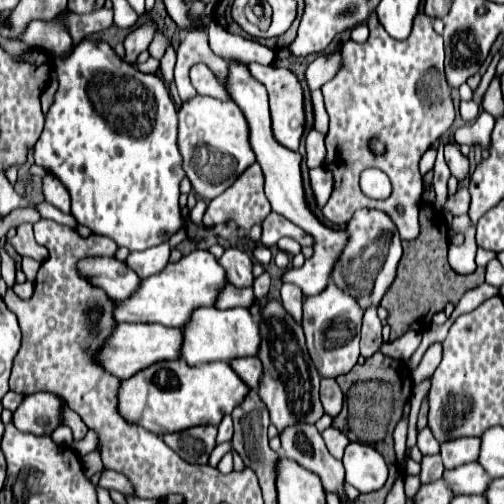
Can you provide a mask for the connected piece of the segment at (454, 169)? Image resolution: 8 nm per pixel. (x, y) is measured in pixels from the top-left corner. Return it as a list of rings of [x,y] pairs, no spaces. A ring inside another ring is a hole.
[[[445,144],[445,162],[451,170],[451,174],[463,182],[469,176],[469,158],[465,158],[455,144]]]

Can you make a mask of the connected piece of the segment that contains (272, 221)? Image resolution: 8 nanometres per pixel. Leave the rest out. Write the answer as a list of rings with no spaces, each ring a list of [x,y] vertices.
[[[271,212],[271,214],[265,218],[265,222],[263,222],[261,242],[263,242],[265,246],[275,246],[277,240],[283,238],[283,236],[295,238],[301,246],[313,246],[313,238],[311,238],[307,232],[303,232],[299,226],[293,226],[287,218]]]

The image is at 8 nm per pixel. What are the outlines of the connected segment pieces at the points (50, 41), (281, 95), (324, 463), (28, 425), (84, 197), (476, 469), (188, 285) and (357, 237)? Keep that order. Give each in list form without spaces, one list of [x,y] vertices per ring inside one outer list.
[[[63,12],[61,16],[57,16],[49,22],[33,20],[33,24],[29,24],[29,28],[25,30],[25,34],[19,36],[19,40],[23,40],[25,44],[29,44],[33,48],[53,50],[57,56],[69,52],[73,40],[69,36],[65,16],[67,16],[67,12]]]
[[[249,64],[251,74],[267,88],[269,94],[269,110],[271,110],[271,130],[273,138],[279,140],[281,146],[289,150],[297,150],[301,136],[303,136],[303,124],[305,124],[305,114],[303,114],[303,88],[297,80],[297,76],[285,68],[273,68],[273,66],[261,66],[261,64]]]
[[[315,424],[287,426],[279,432],[279,436],[285,456],[295,460],[303,468],[315,472],[321,478],[325,490],[331,490],[339,498],[345,498],[343,494],[345,470],[341,468],[341,460],[329,454]]]
[[[35,392],[21,400],[13,412],[13,424],[21,432],[49,436],[61,418],[61,400],[49,392]]]
[[[81,40],[81,44],[71,52],[71,56],[65,62],[57,64],[57,76],[59,86],[53,104],[45,116],[45,128],[41,132],[41,138],[33,146],[35,164],[43,166],[47,172],[51,172],[55,178],[61,180],[61,184],[71,194],[71,214],[77,218],[79,224],[89,226],[95,234],[107,236],[117,246],[125,246],[129,250],[147,250],[151,246],[167,242],[183,224],[179,210],[179,182],[185,178],[185,172],[181,168],[181,154],[177,152],[177,110],[167,90],[167,84],[157,74],[143,74],[135,66],[125,64],[107,42],[95,42],[95,40]]]
[[[477,462],[461,464],[457,468],[445,470],[443,480],[447,482],[453,494],[481,494],[485,492],[485,484],[489,484],[491,476]]]
[[[195,250],[179,262],[167,264],[159,274],[143,278],[139,288],[127,300],[113,300],[113,318],[117,322],[157,322],[163,326],[183,328],[189,322],[193,308],[213,306],[213,300],[217,300],[217,292],[225,282],[225,272],[221,272],[215,256],[207,250]]]
[[[357,210],[353,218],[345,226],[347,232],[347,244],[343,252],[339,254],[331,280],[347,294],[351,294],[357,304],[367,310],[369,306],[379,306],[381,298],[387,294],[391,288],[395,274],[397,274],[397,264],[401,260],[401,238],[399,232],[395,232],[393,222],[379,210]]]

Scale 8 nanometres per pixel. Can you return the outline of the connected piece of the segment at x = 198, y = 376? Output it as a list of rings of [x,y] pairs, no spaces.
[[[159,360],[149,368],[121,380],[117,392],[117,412],[129,422],[137,424],[157,436],[181,432],[191,426],[219,424],[223,416],[241,404],[245,398],[245,384],[237,380],[237,374],[227,362],[187,366],[183,360]]]

